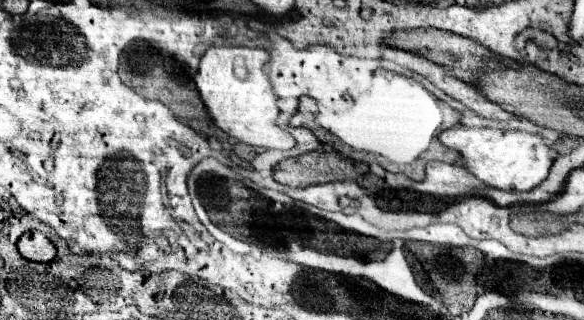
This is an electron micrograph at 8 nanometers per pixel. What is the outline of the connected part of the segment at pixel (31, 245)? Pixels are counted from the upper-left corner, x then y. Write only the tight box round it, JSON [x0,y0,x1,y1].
[17,231,55,263]

